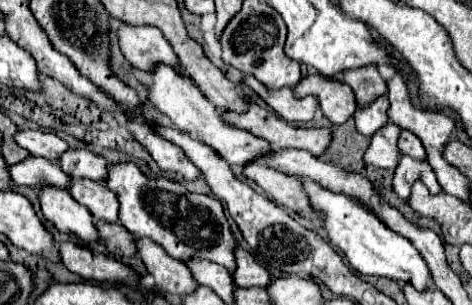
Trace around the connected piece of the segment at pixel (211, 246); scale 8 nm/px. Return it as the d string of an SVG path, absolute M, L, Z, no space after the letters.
M136 162L110 164L106 186L118 196L120 224L134 236L154 240L176 260L200 256L228 268L230 272L236 268L236 242L232 238L222 202L218 198L206 194L192 194L184 188L184 184L172 182L168 178L148 178Z

